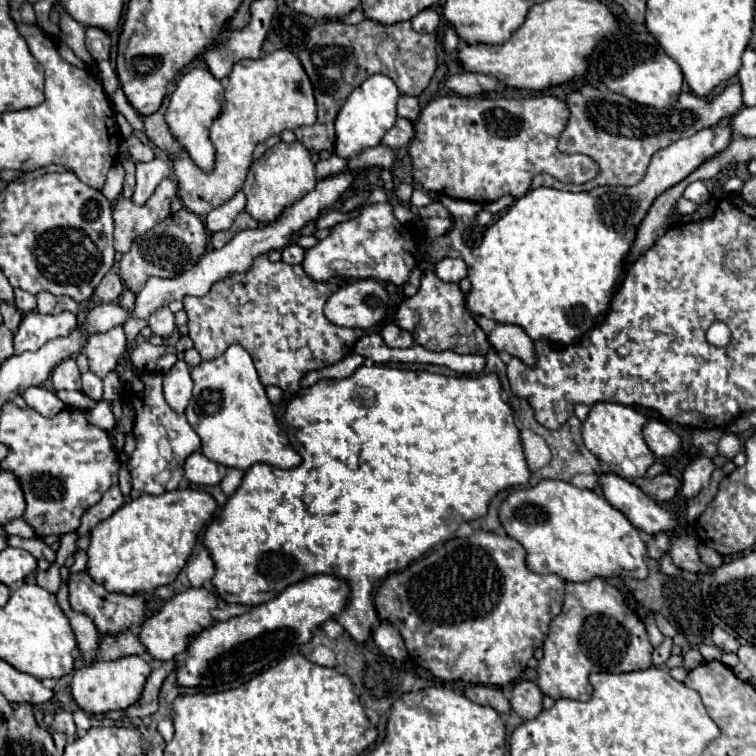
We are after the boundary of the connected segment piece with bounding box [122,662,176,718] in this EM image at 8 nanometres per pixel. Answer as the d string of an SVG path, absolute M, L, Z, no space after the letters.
M164 662L160 668L156 668L144 688L142 688L142 694L138 698L136 704L132 704L130 708L122 710L122 716L130 716L130 718L144 718L144 716L152 716L156 710L158 710L158 690L164 682L164 678L168 676L168 672L176 666L176 662Z

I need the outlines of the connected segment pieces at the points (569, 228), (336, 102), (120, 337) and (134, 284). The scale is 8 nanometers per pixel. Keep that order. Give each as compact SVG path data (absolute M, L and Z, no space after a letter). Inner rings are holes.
M714 126L700 130L690 138L672 142L652 156L646 178L630 188L604 186L594 188L592 192L530 188L508 208L508 212L500 220L488 226L480 246L467 248L464 243L460 256L468 267L467 278L472 282L472 290L466 296L468 310L474 316L480 314L492 318L498 324L520 326L532 340L574 344L608 312L614 286L624 272L624 258L630 250L626 228L636 228L644 220L650 204L662 192L684 180L692 170L696 170L696 166L704 164L708 158L724 152L730 146L732 138L734 134L730 126Z
M362 20L356 26L342 22L324 22L310 30L310 42L298 54L314 90L332 90L332 92L314 92L320 96L320 118L316 124L302 126L294 130L300 144L308 148L308 152L334 150L334 120L338 110L342 108L346 96L360 86L372 74L386 74L392 78L400 90L400 94L420 96L428 86L430 78L436 72L436 34L418 34L412 30L410 22L396 22L390 26L376 26L372 20Z
M116 326L104 334L94 334L88 338L84 350L90 362L90 372L104 378L116 368L118 356L126 350L126 334L122 326Z
M182 208L178 214L168 216L164 222L156 224L150 232L138 236L132 242L130 252L124 254L124 258L120 260L120 278L124 280L128 290L138 294L150 276L174 278L190 270L204 254L204 250L206 250L204 222L196 214Z

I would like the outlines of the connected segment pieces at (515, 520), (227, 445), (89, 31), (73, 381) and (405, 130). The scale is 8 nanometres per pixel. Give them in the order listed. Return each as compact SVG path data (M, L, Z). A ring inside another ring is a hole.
M542 480L538 482L534 488L518 488L518 490L512 490L508 494L508 498L500 504L500 510L498 510L498 518L502 518L502 528L506 530L506 534L510 538L516 538L524 550L526 550L526 566L536 572L536 574L558 574L560 578L564 578L566 582L586 582L586 580L592 580L592 578L610 578L610 576L630 576L630 578L646 578L648 576L648 568L646 568L646 544L642 542L638 530L630 524L630 520L616 508L612 508L598 492L594 490L582 490L582 488L576 488L568 482L562 482L562 480Z
M228 346L228 350L216 360L200 362L190 368L190 374L194 380L194 392L184 414L188 424L202 438L202 454L208 460L240 470L248 470L256 462L278 468L296 468L302 462L288 436L280 430L252 358L242 346Z
M88 26L86 28L86 48L90 52L90 56L100 62L100 60L108 60L110 54L110 38L104 30L96 28L96 26Z
M66 358L52 370L54 390L80 390L80 370L74 358Z
M398 118L396 124L384 134L384 138L380 140L380 144L398 150L398 148L408 146L412 138L414 138L414 126L412 126L412 122L404 120L404 118Z

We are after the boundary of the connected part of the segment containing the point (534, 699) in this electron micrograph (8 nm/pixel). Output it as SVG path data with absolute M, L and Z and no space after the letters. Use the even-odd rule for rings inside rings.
M518 682L512 688L510 696L512 710L522 718L522 720L532 720L542 712L542 692L536 686L536 682Z

